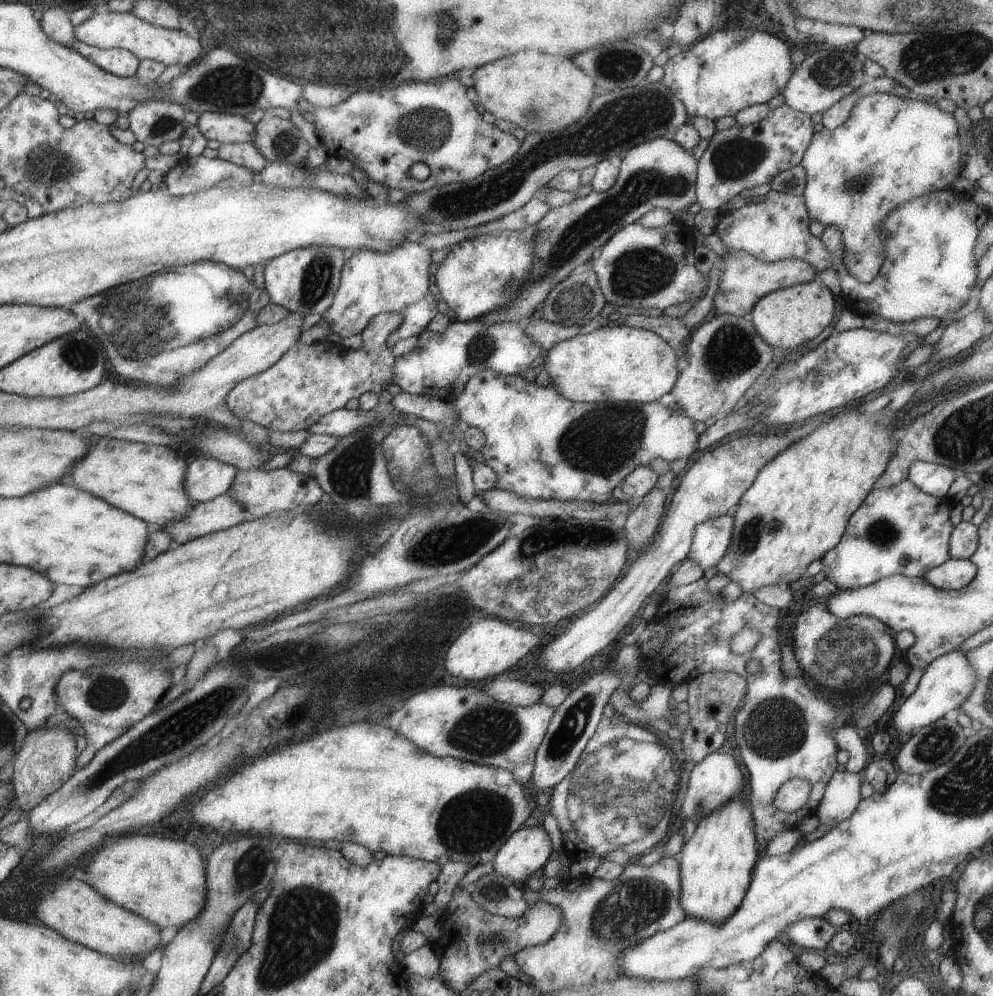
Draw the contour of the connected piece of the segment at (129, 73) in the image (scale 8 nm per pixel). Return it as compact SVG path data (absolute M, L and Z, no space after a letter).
M78 39L74 40L72 48L94 62L102 70L120 77L135 77L141 61L129 50L120 48L100 49Z

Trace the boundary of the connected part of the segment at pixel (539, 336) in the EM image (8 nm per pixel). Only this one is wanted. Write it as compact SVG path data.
M534 318L529 320L524 327L526 336L534 338L538 346L542 346L543 352L548 352L554 344L569 340L576 335L580 335L580 326L562 326L559 323L551 323L544 318Z

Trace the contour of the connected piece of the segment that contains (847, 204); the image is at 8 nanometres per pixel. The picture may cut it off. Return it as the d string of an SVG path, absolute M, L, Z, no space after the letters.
M876 93L858 98L848 120L836 130L822 129L813 134L801 162L807 174L803 195L808 214L811 220L836 226L842 232L846 249L843 263L860 282L870 283L884 264L886 250L880 232L890 212L908 200L949 188L955 178L962 176L961 128L953 113L942 111L930 101Z

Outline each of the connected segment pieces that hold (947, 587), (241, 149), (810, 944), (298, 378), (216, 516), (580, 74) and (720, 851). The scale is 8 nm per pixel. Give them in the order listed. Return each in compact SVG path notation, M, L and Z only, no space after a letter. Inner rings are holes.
M951 558L944 564L926 571L923 577L934 588L949 592L968 586L976 578L977 572L977 566L970 559Z
M222 143L218 148L218 154L225 161L231 161L237 166L248 168L256 176L269 163L258 147L250 143Z
M800 918L786 928L791 942L814 950L827 950L837 932L839 930L824 918Z
M377 314L361 333L362 347L358 349L348 349L342 344L330 341L296 343L276 364L264 372L238 382L226 396L226 404L238 418L258 423L274 432L308 431L314 422L318 422L326 414L344 409L350 399L358 399L364 392L375 392L379 395L385 390L384 385L394 383L392 366L396 356L392 354L392 347L388 346L388 337L394 328L400 326L400 322L402 322L400 314Z
M226 491L212 500L195 503L194 508L180 520L172 520L164 526L151 523L148 532L162 530L178 544L184 544L242 523L244 511L244 506Z
M518 52L506 56L494 64L476 68L472 78L475 102L480 102L496 119L510 121L530 134L559 133L578 122L588 112L598 91L592 76L580 70L570 58L564 60L542 52Z
M736 796L728 804L724 804L722 808L710 812L708 816L700 818L693 836L684 843L684 848L679 855L682 878L680 904L687 916L710 920L714 924L726 922L726 918L730 918L738 910L738 906L742 904L760 855L751 804L741 801L740 796Z

